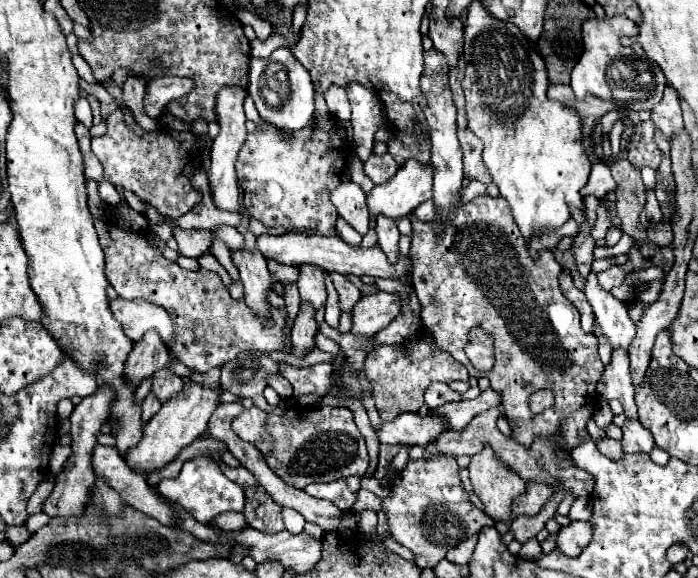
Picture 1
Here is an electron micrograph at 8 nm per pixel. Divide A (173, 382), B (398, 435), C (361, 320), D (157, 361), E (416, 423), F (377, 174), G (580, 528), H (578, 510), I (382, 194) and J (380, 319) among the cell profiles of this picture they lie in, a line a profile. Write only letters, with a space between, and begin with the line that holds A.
A
B E
C J
D
F
G
H
I

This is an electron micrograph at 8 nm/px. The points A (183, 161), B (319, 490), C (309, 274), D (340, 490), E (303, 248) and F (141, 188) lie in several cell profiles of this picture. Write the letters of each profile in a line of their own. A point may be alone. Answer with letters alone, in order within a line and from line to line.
A F
B D
C
E

